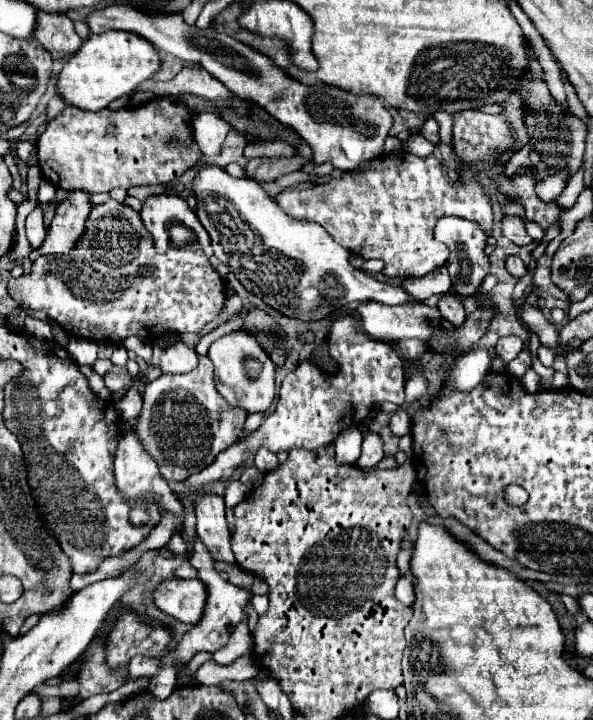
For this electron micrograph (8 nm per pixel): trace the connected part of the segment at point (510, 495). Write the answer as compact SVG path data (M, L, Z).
M510 485L510 487L506 489L506 499L508 499L508 503L512 503L512 505L524 505L526 499L528 499L528 493L526 493L526 489L522 489L520 485Z

